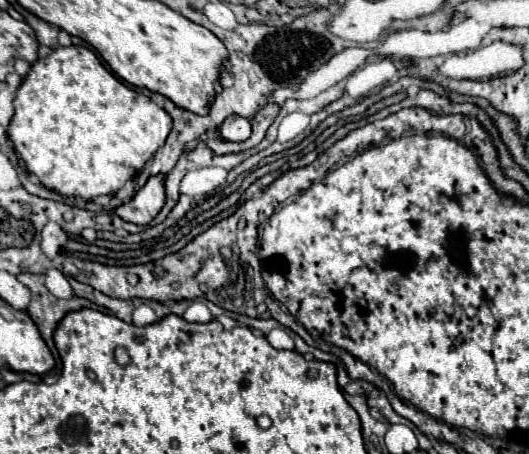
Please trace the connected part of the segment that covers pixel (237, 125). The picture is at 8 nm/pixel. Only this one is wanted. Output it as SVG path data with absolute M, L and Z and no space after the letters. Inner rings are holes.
M228 116L224 124L218 128L220 138L228 142L244 142L252 134L252 126L248 118L242 116Z

